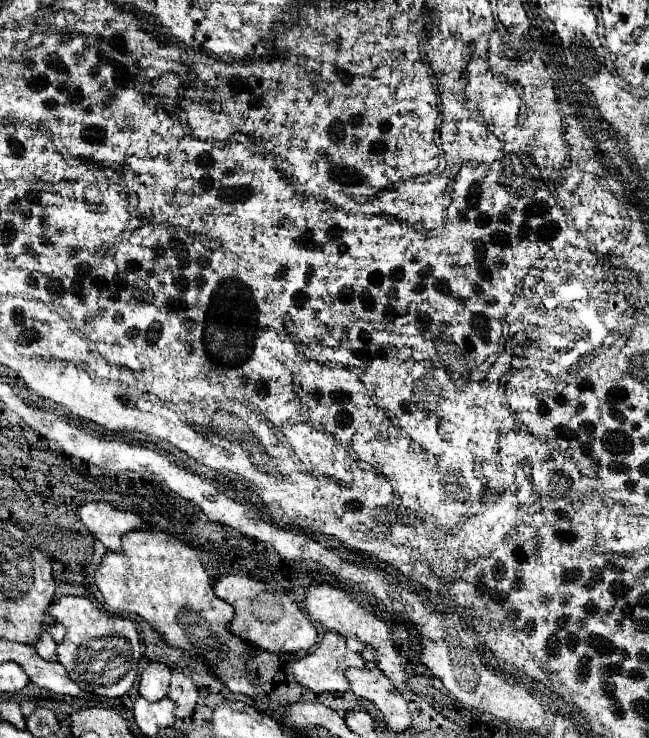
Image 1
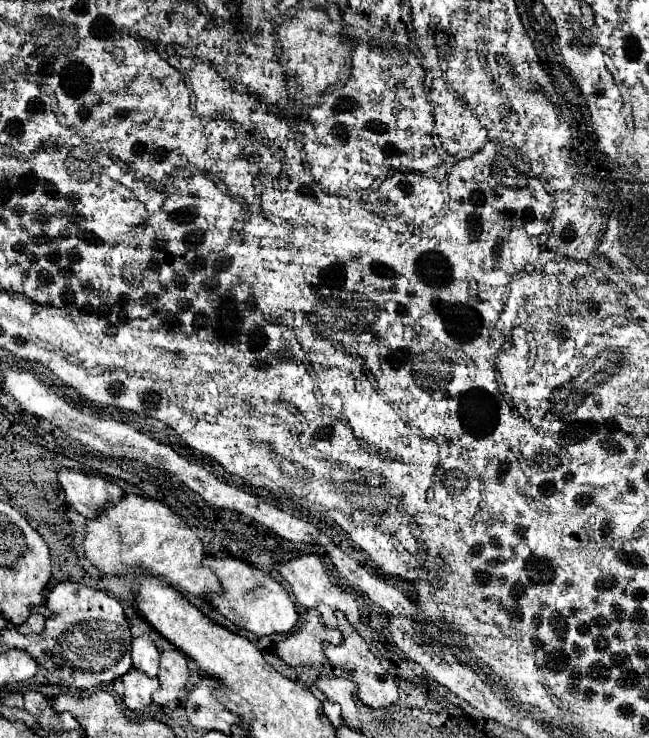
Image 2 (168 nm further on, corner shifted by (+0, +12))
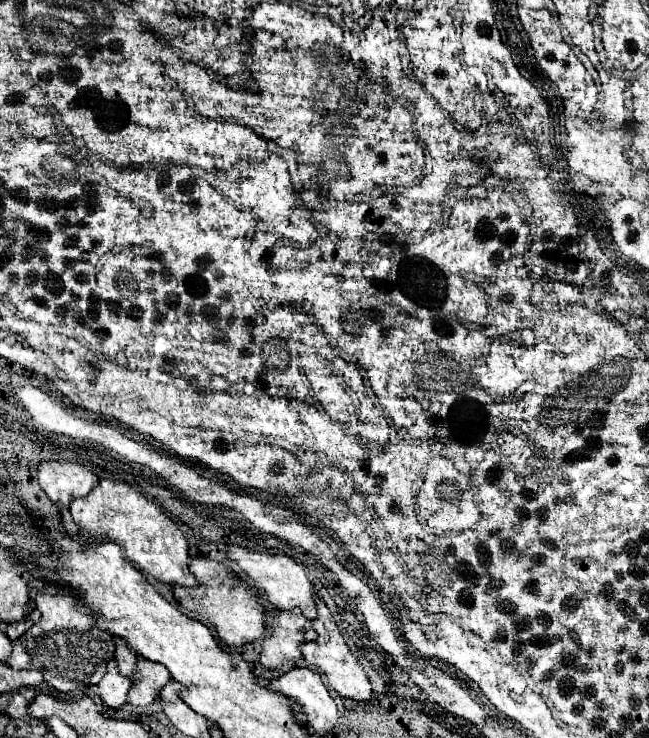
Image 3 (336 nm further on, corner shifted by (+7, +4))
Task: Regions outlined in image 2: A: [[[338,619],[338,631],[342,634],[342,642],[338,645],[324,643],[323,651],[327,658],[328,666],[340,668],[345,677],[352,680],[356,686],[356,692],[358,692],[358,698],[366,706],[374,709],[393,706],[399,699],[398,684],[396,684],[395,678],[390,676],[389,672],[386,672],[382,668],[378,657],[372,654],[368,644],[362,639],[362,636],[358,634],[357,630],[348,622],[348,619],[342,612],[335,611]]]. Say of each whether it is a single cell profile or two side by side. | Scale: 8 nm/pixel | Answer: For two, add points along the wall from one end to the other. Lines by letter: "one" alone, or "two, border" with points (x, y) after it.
A: one

